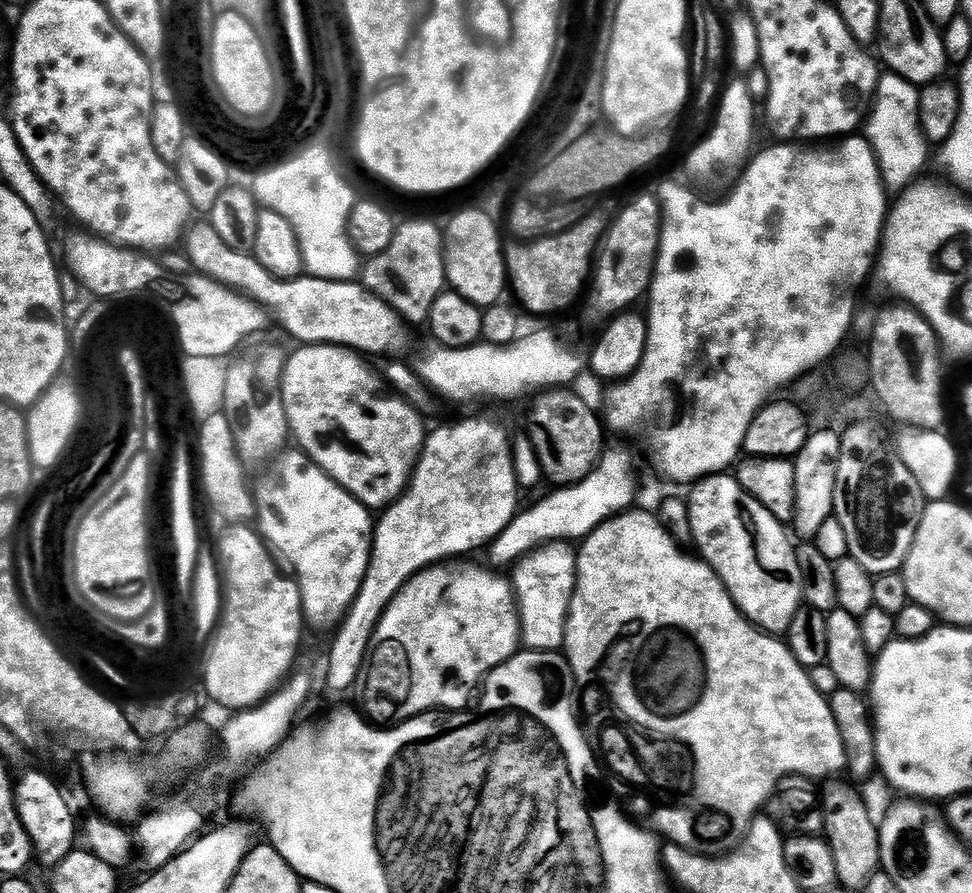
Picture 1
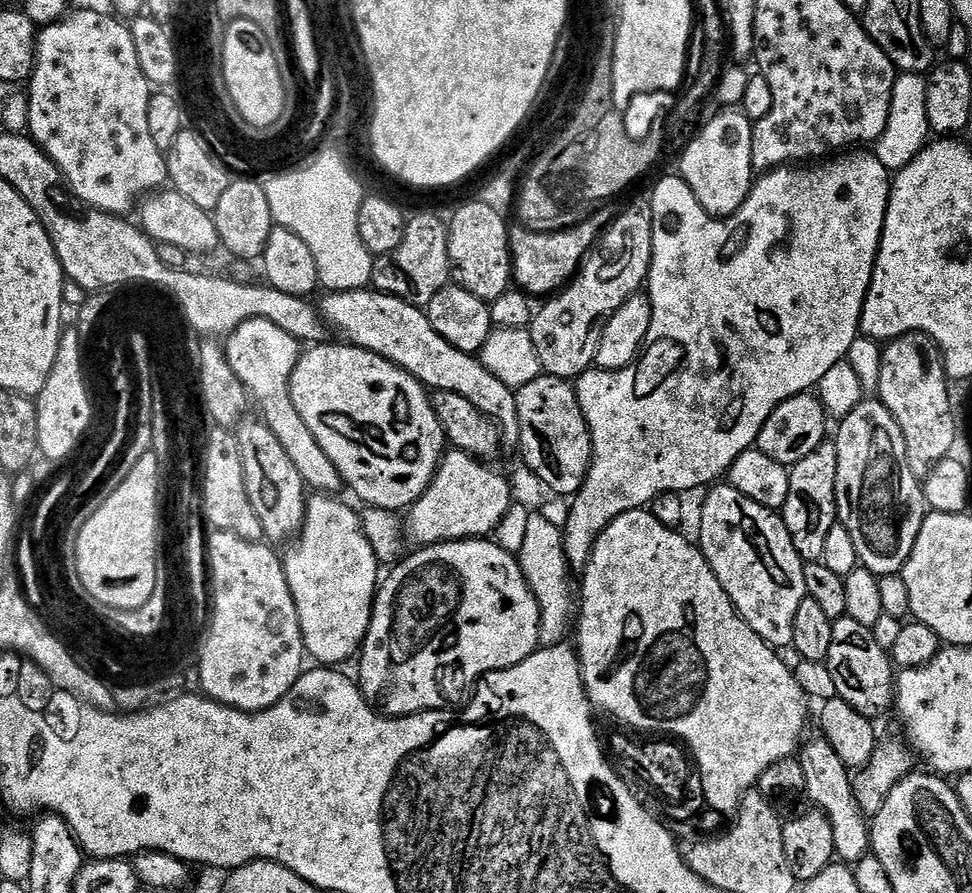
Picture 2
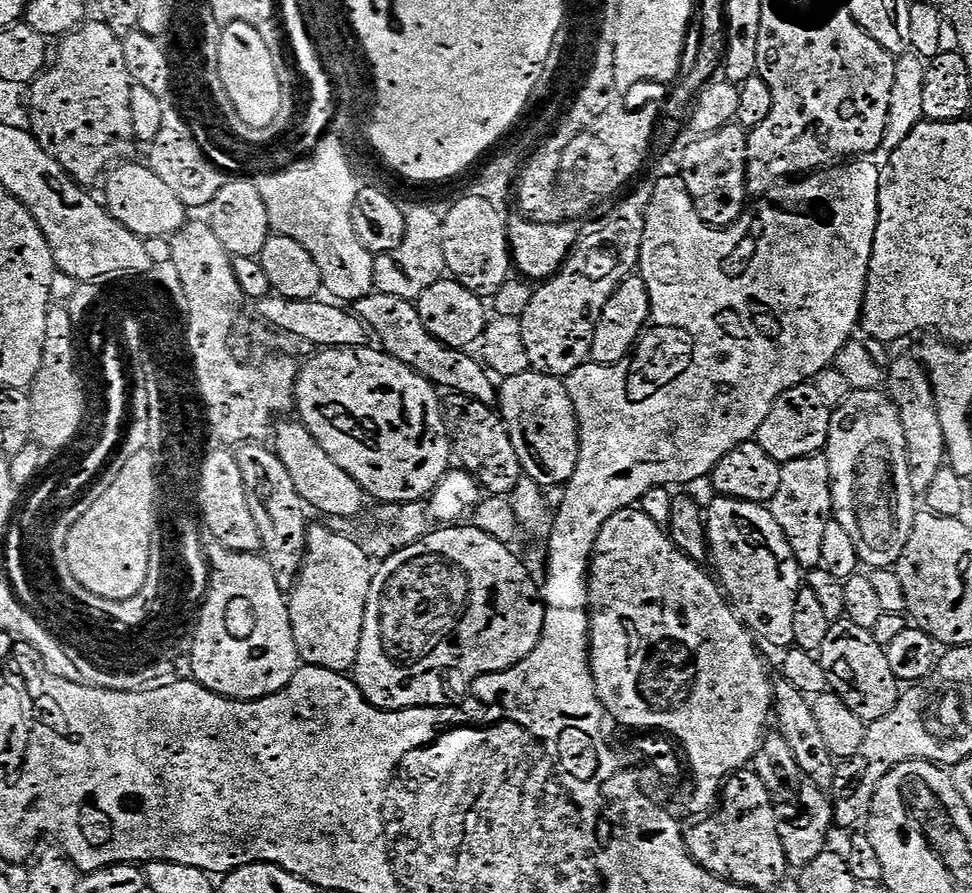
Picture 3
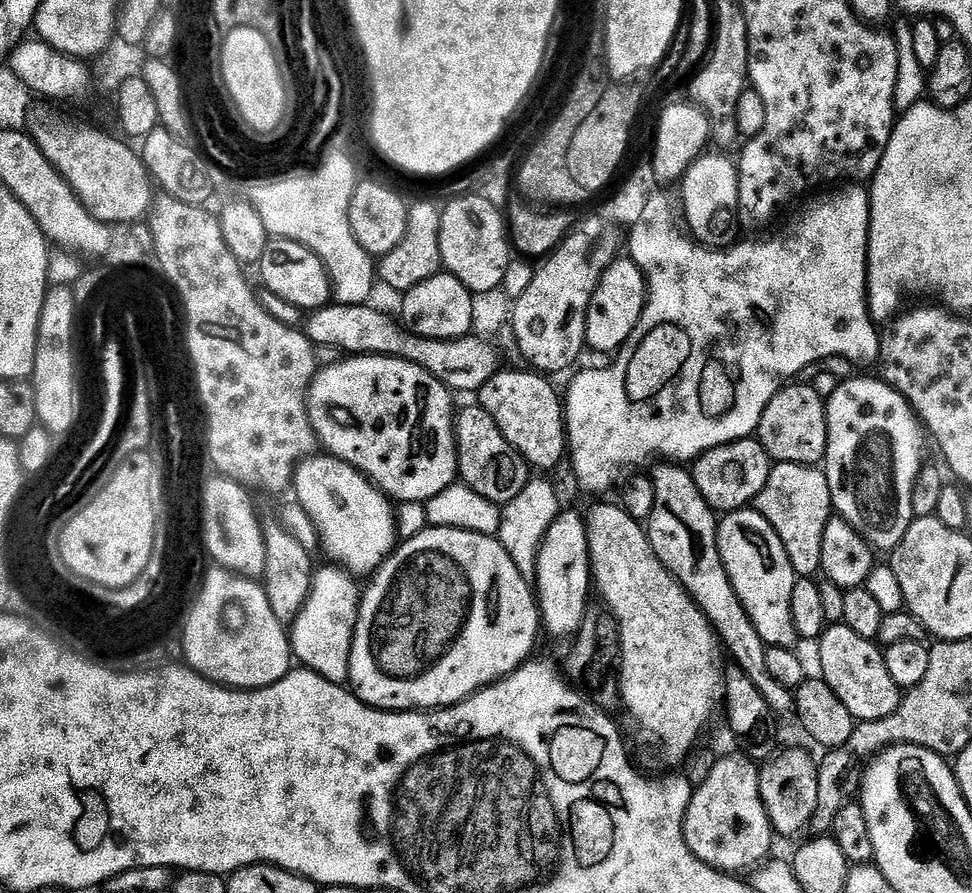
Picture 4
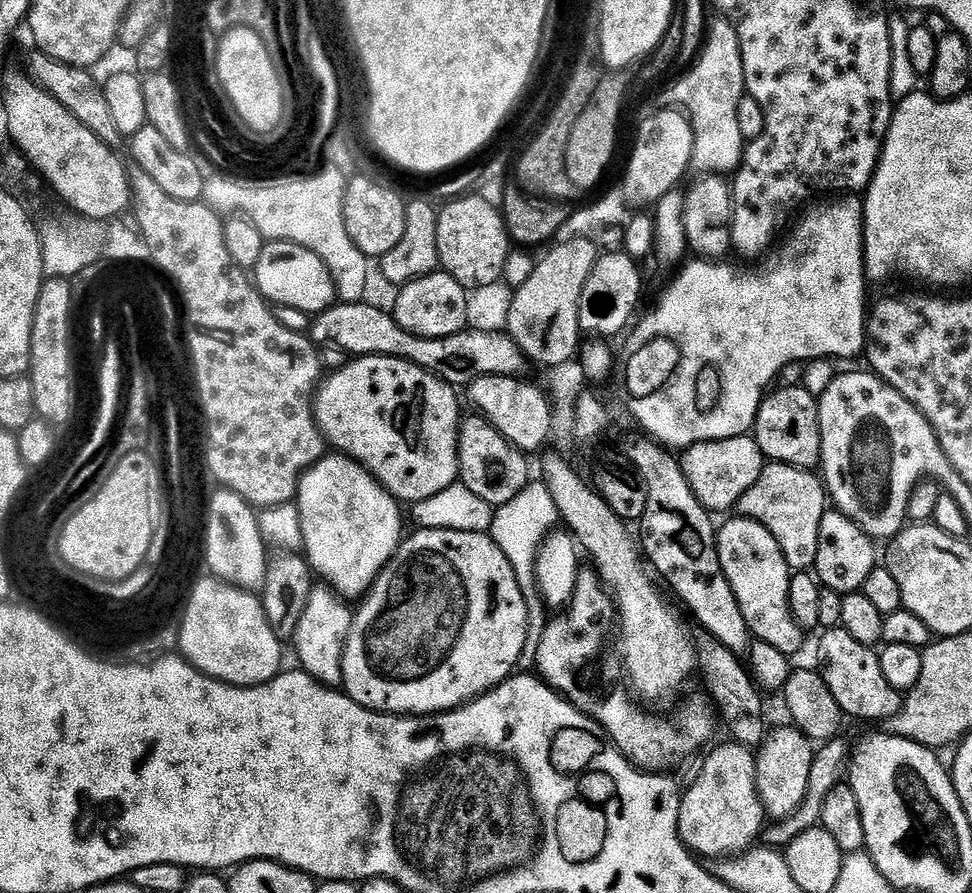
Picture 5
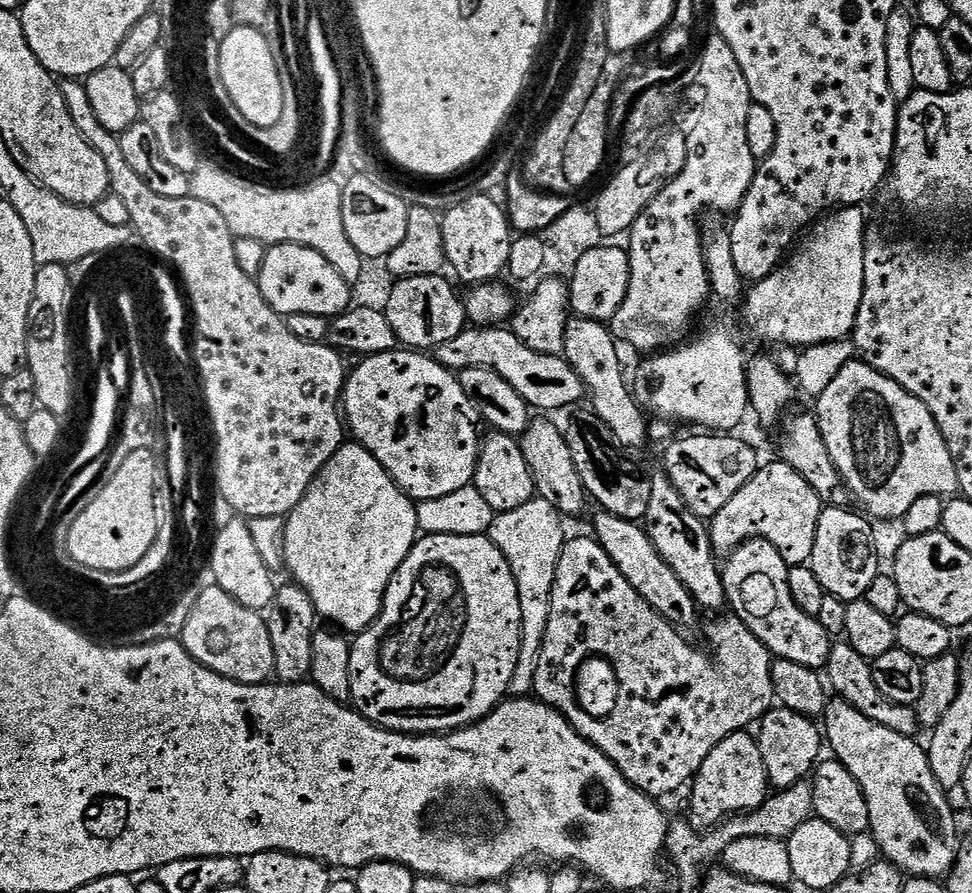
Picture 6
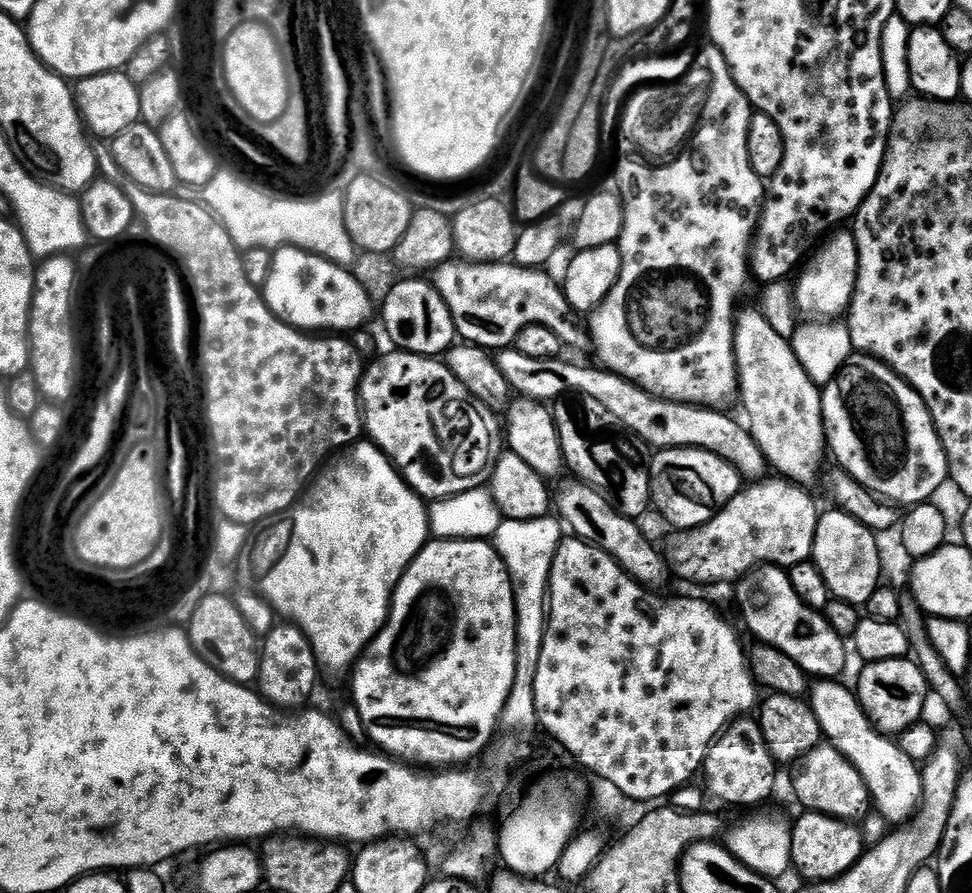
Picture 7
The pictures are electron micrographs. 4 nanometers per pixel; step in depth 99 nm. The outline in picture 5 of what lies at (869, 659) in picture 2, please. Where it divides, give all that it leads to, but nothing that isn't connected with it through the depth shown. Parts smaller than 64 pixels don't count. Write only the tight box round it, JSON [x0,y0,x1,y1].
[820,626,905,721]

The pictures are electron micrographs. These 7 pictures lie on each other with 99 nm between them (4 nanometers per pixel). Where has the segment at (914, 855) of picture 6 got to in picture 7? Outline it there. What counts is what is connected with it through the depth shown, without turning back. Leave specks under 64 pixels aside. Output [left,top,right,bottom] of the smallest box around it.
[810,678,924,826]

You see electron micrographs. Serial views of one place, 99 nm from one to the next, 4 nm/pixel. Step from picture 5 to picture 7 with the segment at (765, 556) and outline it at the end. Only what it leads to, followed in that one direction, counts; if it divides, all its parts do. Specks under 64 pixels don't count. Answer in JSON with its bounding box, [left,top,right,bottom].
[735,566,848,677]

